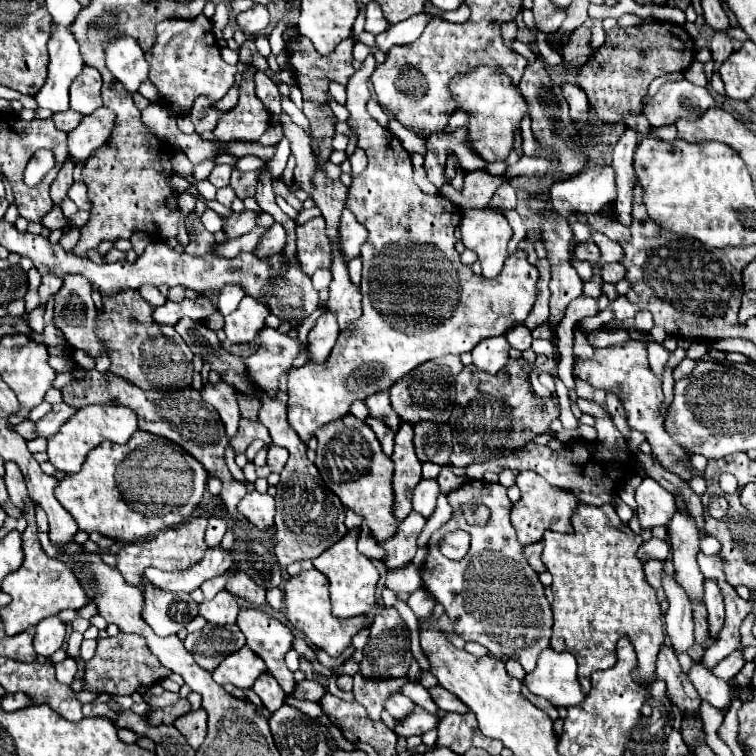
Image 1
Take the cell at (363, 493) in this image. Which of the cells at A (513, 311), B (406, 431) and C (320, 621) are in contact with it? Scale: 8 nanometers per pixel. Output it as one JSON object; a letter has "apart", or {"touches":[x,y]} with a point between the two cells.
{"A":{"touches":[330,422]},"B":{"touches":[392,491]},"C":"apart"}

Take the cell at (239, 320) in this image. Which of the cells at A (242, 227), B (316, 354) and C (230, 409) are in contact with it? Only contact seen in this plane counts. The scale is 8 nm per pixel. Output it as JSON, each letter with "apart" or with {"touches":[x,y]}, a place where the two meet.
{"A":"apart","B":"apart","C":"apart"}

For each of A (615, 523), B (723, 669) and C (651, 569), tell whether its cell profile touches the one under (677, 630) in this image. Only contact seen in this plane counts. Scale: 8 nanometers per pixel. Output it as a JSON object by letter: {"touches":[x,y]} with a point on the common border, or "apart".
{"A":{"touches":[663,628]},"B":"apart","C":{"touches":[663,588]}}

